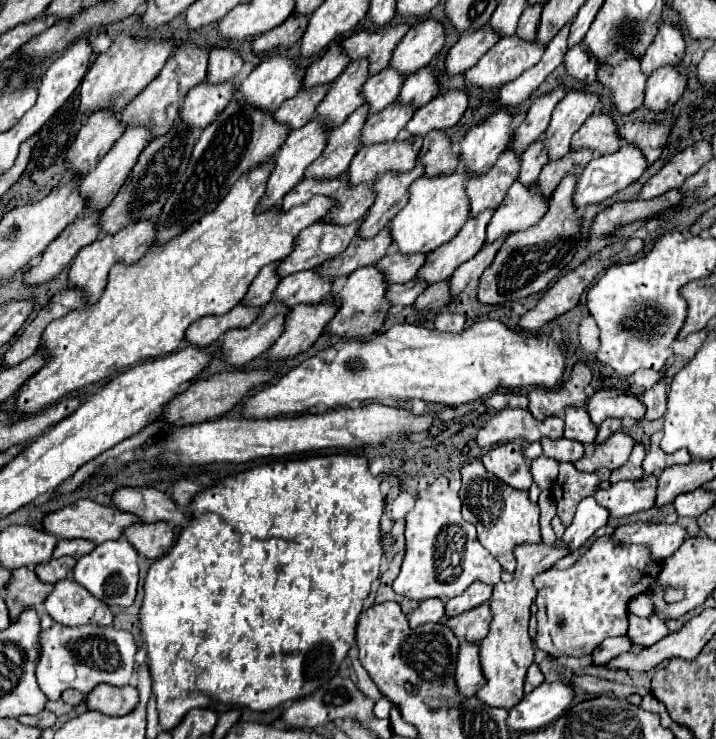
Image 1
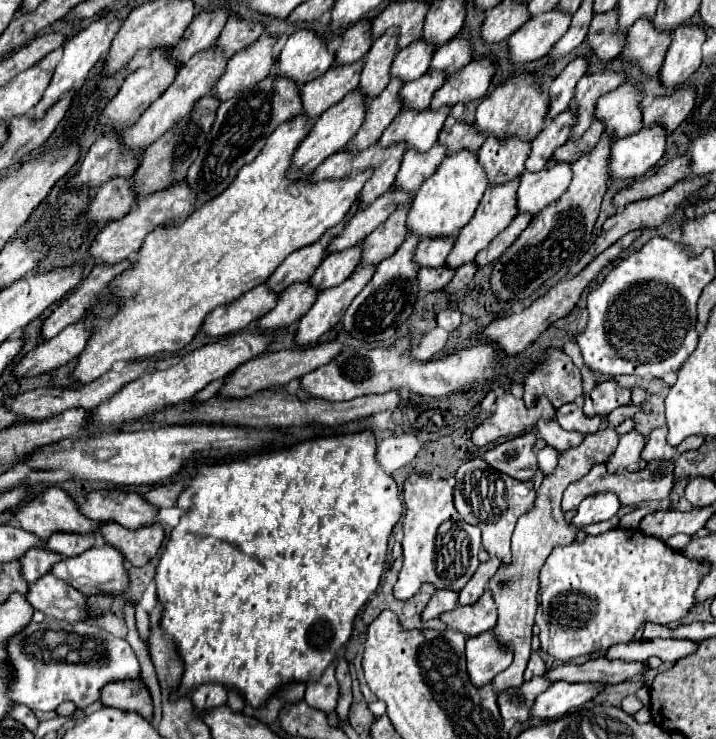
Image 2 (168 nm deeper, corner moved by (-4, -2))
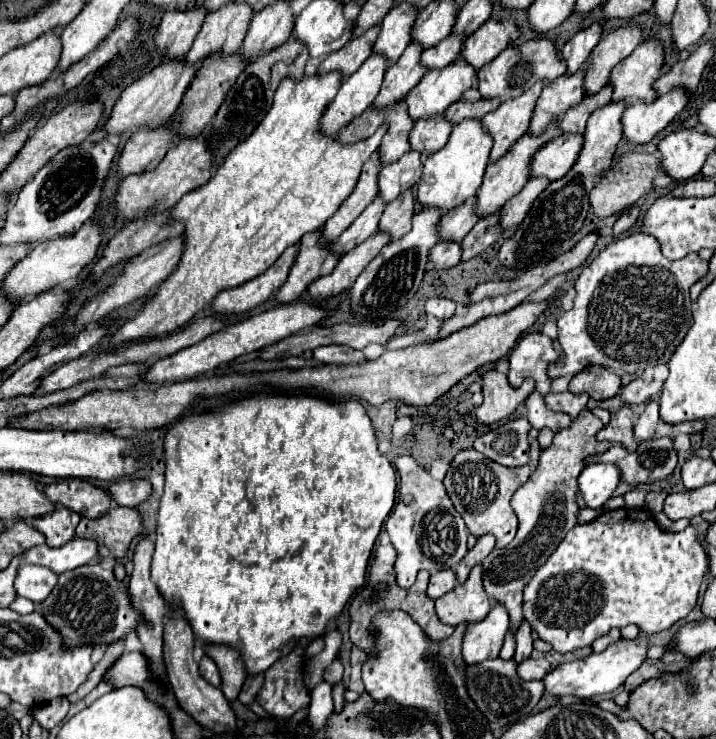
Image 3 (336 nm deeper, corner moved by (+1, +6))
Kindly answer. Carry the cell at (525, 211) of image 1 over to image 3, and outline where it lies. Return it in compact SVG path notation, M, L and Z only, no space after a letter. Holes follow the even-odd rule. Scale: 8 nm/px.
M559 136L541 146L529 162L529 178L547 178L549 182L565 176L577 160L581 136Z

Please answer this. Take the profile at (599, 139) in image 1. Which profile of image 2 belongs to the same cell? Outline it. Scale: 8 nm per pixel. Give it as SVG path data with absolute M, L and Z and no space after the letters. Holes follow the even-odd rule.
M630 82L604 94L598 100L596 118L604 120L606 130L612 130L616 138L624 138L642 128L642 92Z

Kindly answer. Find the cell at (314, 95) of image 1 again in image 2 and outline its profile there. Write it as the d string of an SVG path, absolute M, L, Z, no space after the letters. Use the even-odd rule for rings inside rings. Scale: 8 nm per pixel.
M364 60L354 64L332 66L326 74L302 86L302 104L308 118L320 116L326 108L338 104L348 92L358 88L360 68L364 68Z

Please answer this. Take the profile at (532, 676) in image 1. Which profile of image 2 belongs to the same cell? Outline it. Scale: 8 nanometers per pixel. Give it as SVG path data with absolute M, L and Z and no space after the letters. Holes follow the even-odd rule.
M532 652L530 660L528 660L528 666L526 666L526 672L524 672L524 680L530 680L534 676L544 676L544 674L546 674L544 660L538 656L538 652Z

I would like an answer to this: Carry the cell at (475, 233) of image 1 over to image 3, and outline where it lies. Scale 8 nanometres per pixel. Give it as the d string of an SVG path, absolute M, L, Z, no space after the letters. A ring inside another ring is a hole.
M551 124L539 138L533 138L529 134L525 134L521 140L515 142L515 146L511 148L511 152L507 152L507 156L503 156L503 160L495 162L495 164L489 164L487 170L485 170L485 176L483 176L483 184L479 188L479 194L477 194L477 204L475 204L475 216L477 218L487 218L487 216L493 216L497 214L517 192L523 190L523 186L527 184L529 176L527 176L527 166L529 166L529 160L531 156L535 154L535 150L539 150L545 142L553 140L559 136L559 132L555 132L557 124Z

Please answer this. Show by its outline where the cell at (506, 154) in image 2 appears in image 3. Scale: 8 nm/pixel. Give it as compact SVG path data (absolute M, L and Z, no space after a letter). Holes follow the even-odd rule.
M535 84L535 88L523 92L523 96L515 100L503 102L495 112L487 114L481 124L483 128L491 134L493 138L493 148L491 148L491 162L501 160L511 146L527 132L535 102L541 94L543 84Z

